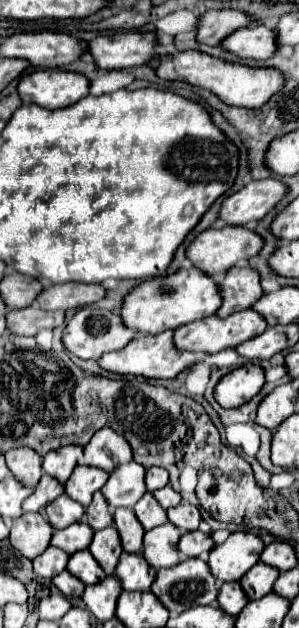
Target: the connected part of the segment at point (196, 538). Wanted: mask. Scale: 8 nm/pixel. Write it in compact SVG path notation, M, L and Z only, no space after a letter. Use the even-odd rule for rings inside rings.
M200 530L182 534L182 538L178 542L178 550L184 556L188 556L188 558L196 558L196 556L208 554L214 546L216 546L216 542L212 540L212 536L206 534L206 532L200 532Z

